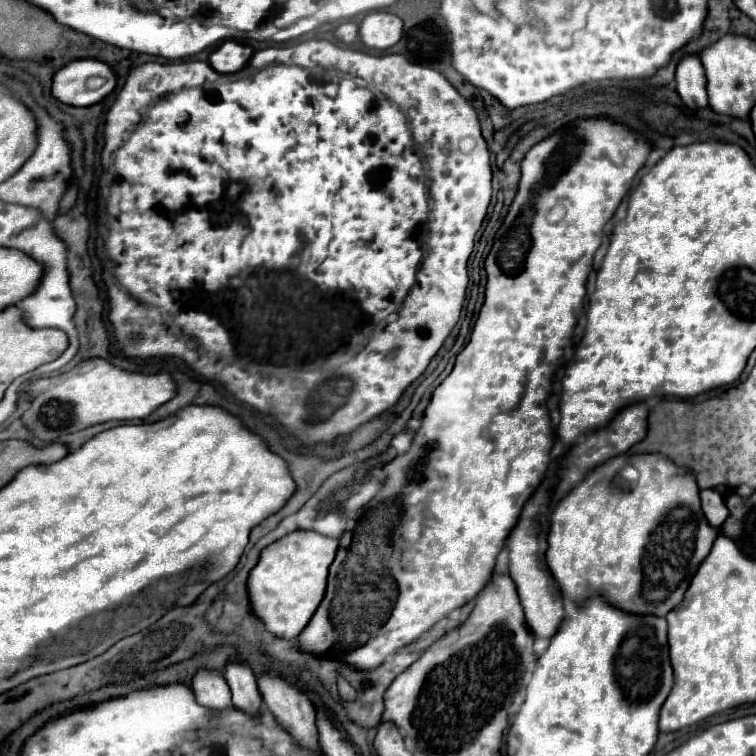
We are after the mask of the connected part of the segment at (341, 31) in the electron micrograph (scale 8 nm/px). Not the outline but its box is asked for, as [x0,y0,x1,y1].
[334,21,358,45]

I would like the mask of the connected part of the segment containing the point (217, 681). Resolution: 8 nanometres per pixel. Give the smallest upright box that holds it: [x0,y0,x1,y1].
[192,669,232,711]

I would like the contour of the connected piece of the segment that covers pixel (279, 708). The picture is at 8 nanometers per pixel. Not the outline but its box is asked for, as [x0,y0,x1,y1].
[258,673,320,749]

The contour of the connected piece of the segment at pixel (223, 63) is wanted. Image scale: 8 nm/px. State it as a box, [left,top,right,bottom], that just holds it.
[208,39,254,73]

